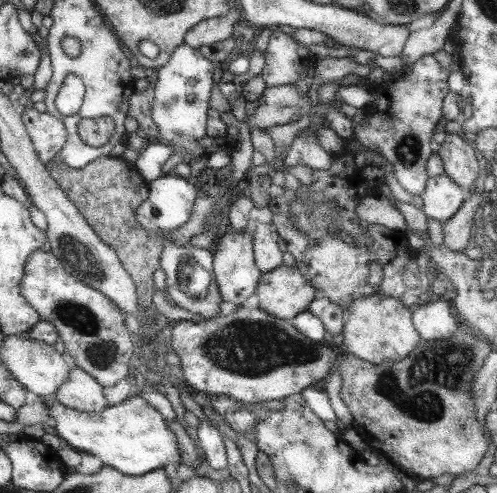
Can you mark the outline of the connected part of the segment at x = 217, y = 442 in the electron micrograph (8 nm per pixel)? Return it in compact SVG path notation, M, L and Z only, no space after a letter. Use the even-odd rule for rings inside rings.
M199 419L196 426L197 440L204 453L205 460L214 469L226 468L226 446L219 430L212 426L207 419Z

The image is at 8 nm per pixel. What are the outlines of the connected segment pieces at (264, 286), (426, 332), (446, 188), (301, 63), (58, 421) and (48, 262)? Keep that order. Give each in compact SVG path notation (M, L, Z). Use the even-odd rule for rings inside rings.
M279 265L269 272L262 273L256 291L258 296L258 308L266 311L267 315L283 320L292 320L299 312L309 309L309 302L313 301L313 286L293 265Z
M442 298L431 303L426 302L426 305L421 304L411 313L414 330L423 341L451 338L459 330L461 325L456 325L449 305L448 298Z
M444 173L433 176L426 182L426 189L422 194L422 213L440 223L451 218L461 206L467 193L454 184Z
M279 27L270 34L263 54L265 66L260 76L265 87L293 85L312 61L307 49L295 43L292 34L283 33Z
M129 395L119 404L108 406L102 412L91 413L63 406L51 396L51 399L46 400L46 409L48 416L55 420L54 429L60 440L65 441L76 451L80 451L81 454L87 453L96 456L102 461L102 466L111 467L121 474L139 477L142 474L150 473L154 468L161 469L168 463L178 465L181 460L175 444L175 437L167 428L166 421L139 395L132 395L132 397Z
M39 248L26 256L19 293L39 314L39 319L55 328L64 344L64 353L72 357L75 366L92 375L101 386L113 386L127 374L133 344L117 305L98 290L69 276L50 251Z

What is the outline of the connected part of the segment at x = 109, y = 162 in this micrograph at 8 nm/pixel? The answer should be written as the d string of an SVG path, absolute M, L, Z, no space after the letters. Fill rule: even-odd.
M111 156L97 157L80 170L74 170L54 159L47 165L47 170L50 178L55 180L58 188L75 205L99 240L115 251L121 266L134 284L137 310L145 312L147 308L152 308L155 288L151 274L161 267L158 260L163 245L156 234L147 234L134 218L135 208L148 197L145 182L135 174L135 170L127 172L127 164L123 159Z

